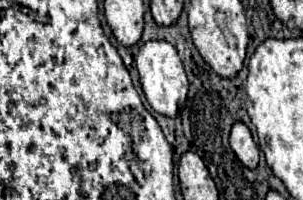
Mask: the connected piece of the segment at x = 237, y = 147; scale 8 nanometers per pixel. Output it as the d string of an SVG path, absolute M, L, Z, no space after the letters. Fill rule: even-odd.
M236 121L232 125L232 133L230 133L230 147L232 151L236 153L236 157L248 167L248 169L256 169L258 165L258 147L252 139L252 133L250 129L242 123L242 121Z

